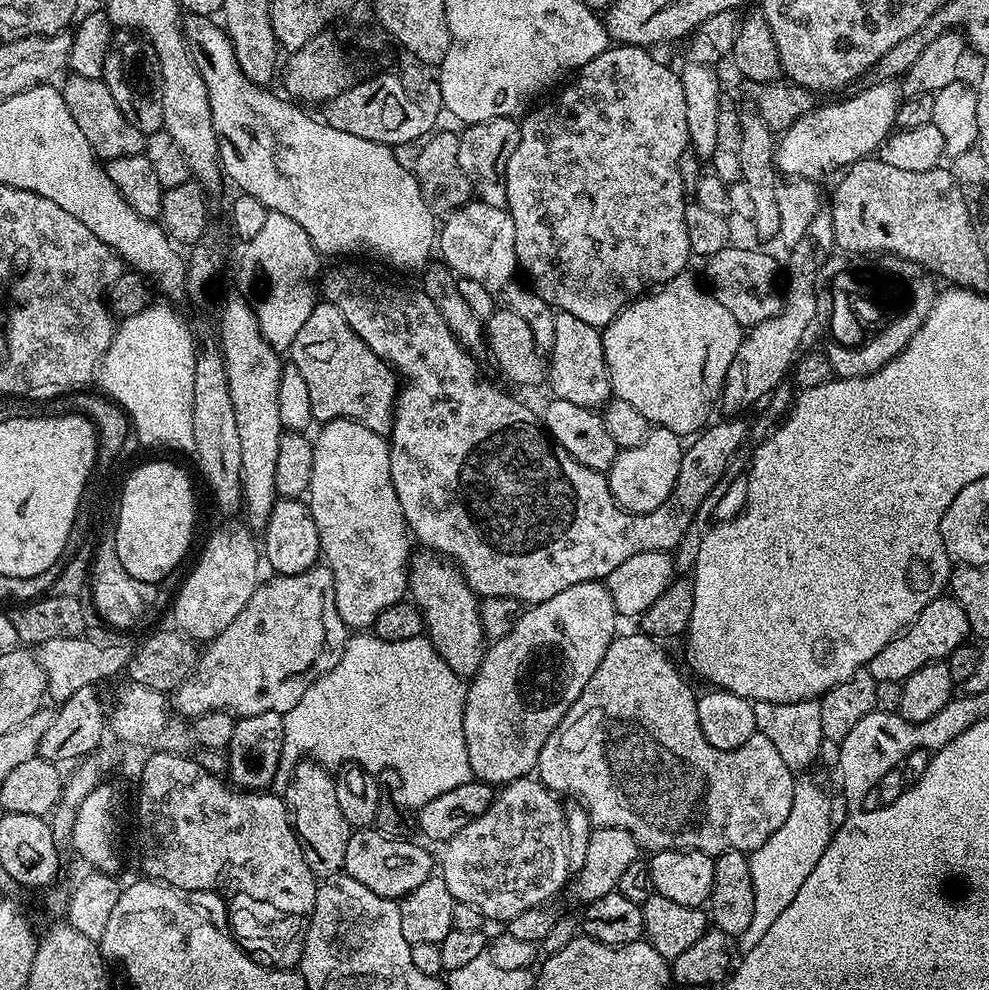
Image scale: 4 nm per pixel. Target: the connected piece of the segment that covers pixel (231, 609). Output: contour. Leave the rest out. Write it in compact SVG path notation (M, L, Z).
M247 523L224 524L204 544L192 573L184 580L176 605L172 612L176 615L175 627L193 642L211 642L242 614L246 602L258 587L256 575L262 568L262 552L257 537Z

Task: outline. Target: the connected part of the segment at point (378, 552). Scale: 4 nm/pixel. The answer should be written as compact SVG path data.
M347 418L327 421L321 428L324 429L312 440L314 470L310 474L306 503L318 526L323 563L334 578L338 614L348 629L368 630L375 625L382 610L401 603L408 590L410 533L390 478L389 441L365 424Z

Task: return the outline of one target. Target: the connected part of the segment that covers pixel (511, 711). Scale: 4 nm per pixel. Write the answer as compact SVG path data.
M598 580L578 582L578 586L569 586L566 590L562 590L562 594L554 594L554 598L546 598L546 602L525 607L518 618L518 626L514 626L514 630L510 630L510 634L506 634L506 638L491 641L487 645L484 657L480 663L480 669L478 669L475 676L471 677L464 694L462 726L466 734L466 754L470 758L472 775L475 779L487 782L493 786L503 786L511 784L513 780L525 779L526 774L531 773L528 771L531 768L533 771L539 765L540 751L544 748L544 743L563 724L570 706L574 706L574 702L582 694L582 690L586 690L590 678L594 678L594 670L598 670L606 650L612 645L612 641L616 639L618 635L616 620L618 621L618 613L614 606L614 598L610 598L610 590L607 583Z

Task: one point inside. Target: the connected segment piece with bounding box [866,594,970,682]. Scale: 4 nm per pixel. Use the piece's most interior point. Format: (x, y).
(940, 628)

